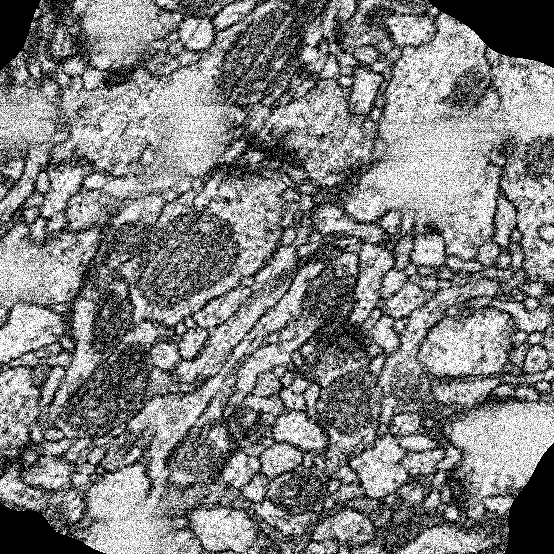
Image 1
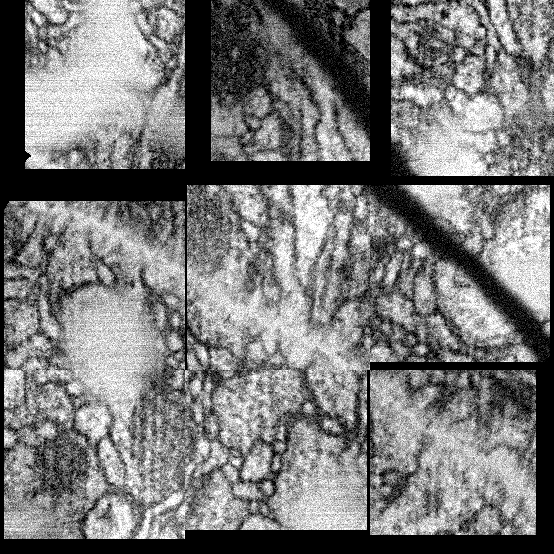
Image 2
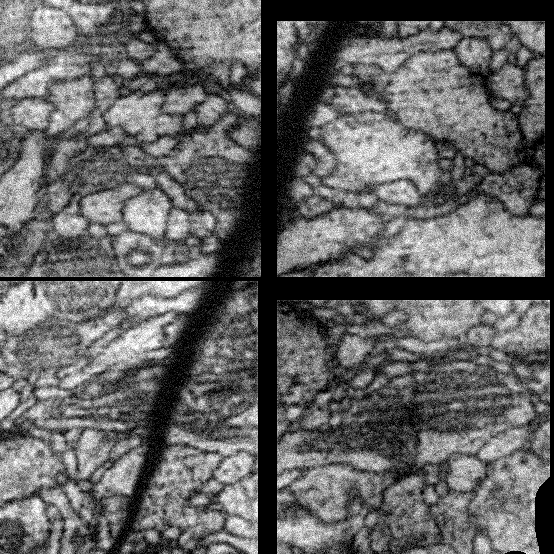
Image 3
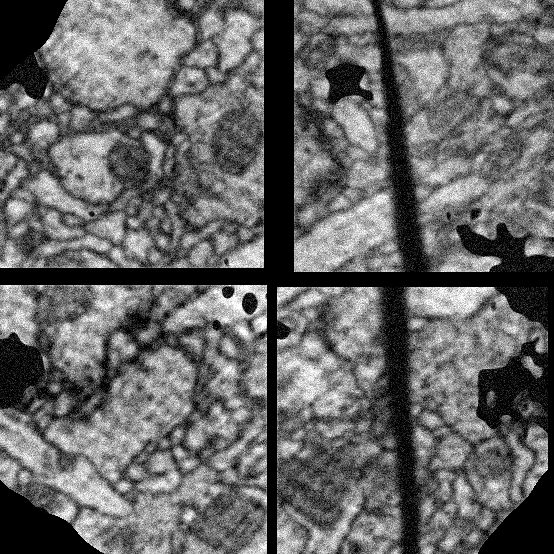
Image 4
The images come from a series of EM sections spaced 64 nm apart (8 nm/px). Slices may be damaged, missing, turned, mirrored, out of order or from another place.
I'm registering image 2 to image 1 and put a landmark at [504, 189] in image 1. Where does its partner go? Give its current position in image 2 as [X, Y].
[423, 452]

